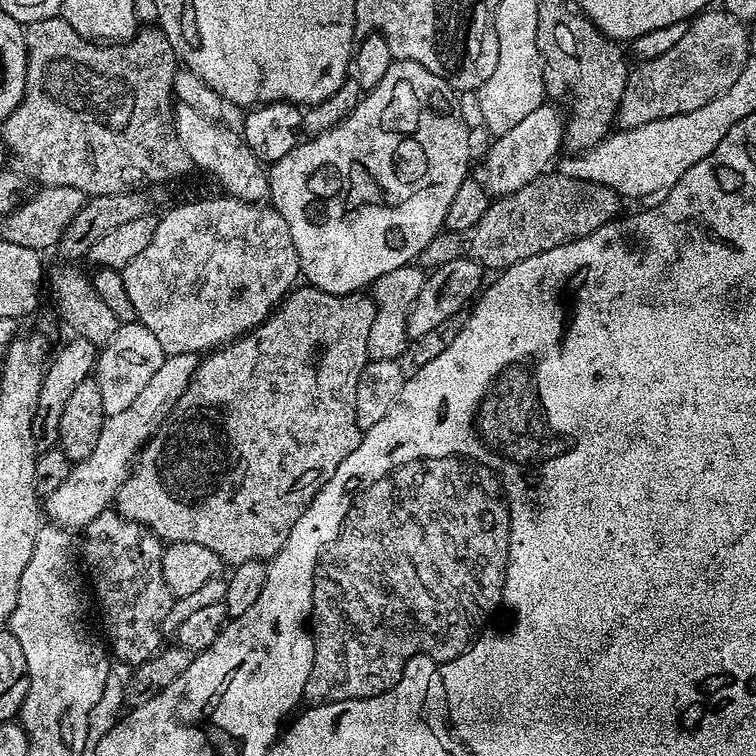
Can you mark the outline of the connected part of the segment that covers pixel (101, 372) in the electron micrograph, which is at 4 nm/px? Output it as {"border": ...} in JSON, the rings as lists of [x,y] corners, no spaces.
{"border":[[[122,322],[118,330],[114,330],[114,338],[110,338],[110,342],[99,349],[94,369],[96,389],[105,417],[126,410],[126,406],[130,406],[130,402],[138,398],[146,382],[150,382],[150,377],[158,370],[158,366],[162,366],[165,355],[158,338],[154,338],[154,334],[150,334],[144,324]]]}

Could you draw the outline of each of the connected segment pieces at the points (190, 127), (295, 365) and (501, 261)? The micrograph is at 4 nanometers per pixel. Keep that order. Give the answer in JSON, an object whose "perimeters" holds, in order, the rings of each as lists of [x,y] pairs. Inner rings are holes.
{"perimeters":[[[[177,103],[172,114],[172,129],[176,131],[178,142],[182,142],[182,150],[190,154],[193,165],[197,169],[209,172],[227,195],[236,200],[245,200],[258,204],[268,200],[268,174],[265,165],[257,160],[256,155],[246,146],[243,135],[232,128],[223,128],[223,123],[202,118],[190,110],[190,106]]],[[[311,286],[293,287],[292,291],[280,301],[278,307],[269,315],[268,319],[263,320],[259,326],[250,332],[245,332],[239,338],[233,339],[231,342],[219,347],[211,354],[205,355],[200,361],[200,365],[196,368],[196,375],[188,383],[188,389],[182,394],[182,398],[178,398],[178,402],[172,405],[171,412],[168,413],[166,419],[161,422],[160,427],[156,429],[156,433],[149,438],[147,444],[140,449],[135,461],[134,467],[129,471],[128,477],[124,479],[123,486],[118,490],[114,501],[115,511],[126,517],[127,520],[138,522],[142,526],[146,526],[150,531],[159,536],[161,541],[177,544],[178,542],[198,542],[198,546],[207,546],[209,550],[214,550],[214,554],[218,554],[218,558],[222,558],[225,565],[235,566],[242,562],[250,562],[251,560],[271,561],[273,556],[278,554],[278,550],[282,550],[282,546],[286,542],[286,538],[290,538],[290,530],[294,530],[294,522],[298,522],[298,518],[302,518],[302,514],[310,506],[310,502],[318,494],[318,490],[322,490],[322,486],[326,486],[326,482],[330,482],[330,478],[334,474],[334,470],[338,470],[338,466],[342,466],[342,462],[350,454],[354,454],[354,450],[358,446],[362,430],[358,426],[358,418],[356,417],[356,399],[358,398],[358,378],[362,374],[362,370],[368,364],[370,359],[368,355],[368,339],[370,338],[370,330],[374,326],[374,314],[376,313],[376,302],[368,294],[353,294],[350,296],[335,296],[334,294],[326,294],[326,290],[318,290]]],[[[552,170],[514,194],[497,197],[474,226],[461,232],[444,230],[436,235],[417,256],[419,267],[431,270],[464,257],[477,260],[486,270],[501,272],[526,258],[534,258],[534,254],[546,254],[554,246],[589,236],[621,215],[622,198],[614,189],[572,176]]]]}

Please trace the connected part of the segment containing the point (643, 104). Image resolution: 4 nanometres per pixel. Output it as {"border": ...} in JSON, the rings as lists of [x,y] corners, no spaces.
{"border":[[[705,10],[688,24],[686,34],[671,50],[658,54],[658,58],[641,60],[629,71],[626,90],[622,90],[622,102],[616,111],[619,127],[625,130],[646,126],[646,122],[658,118],[698,110],[698,106],[706,106],[706,102],[730,90],[749,63],[745,21],[723,10]]]}

